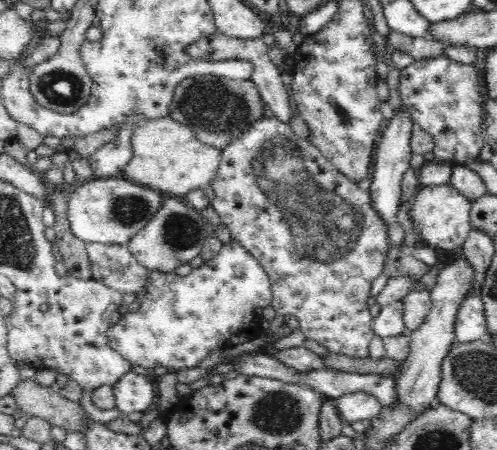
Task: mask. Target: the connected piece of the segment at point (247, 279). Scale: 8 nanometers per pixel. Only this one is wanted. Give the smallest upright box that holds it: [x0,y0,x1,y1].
[107,240,273,374]

